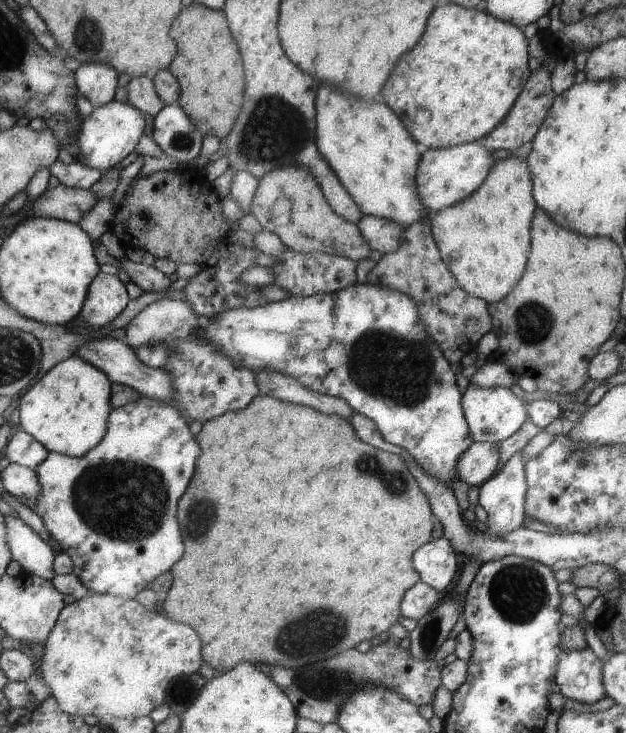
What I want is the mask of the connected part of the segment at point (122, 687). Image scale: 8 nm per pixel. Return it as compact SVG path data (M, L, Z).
M93 594L66 604L44 640L40 676L58 707L67 714L101 717L140 717L164 702L164 690L174 676L194 673L202 656L201 642L193 628L146 609L134 598Z

